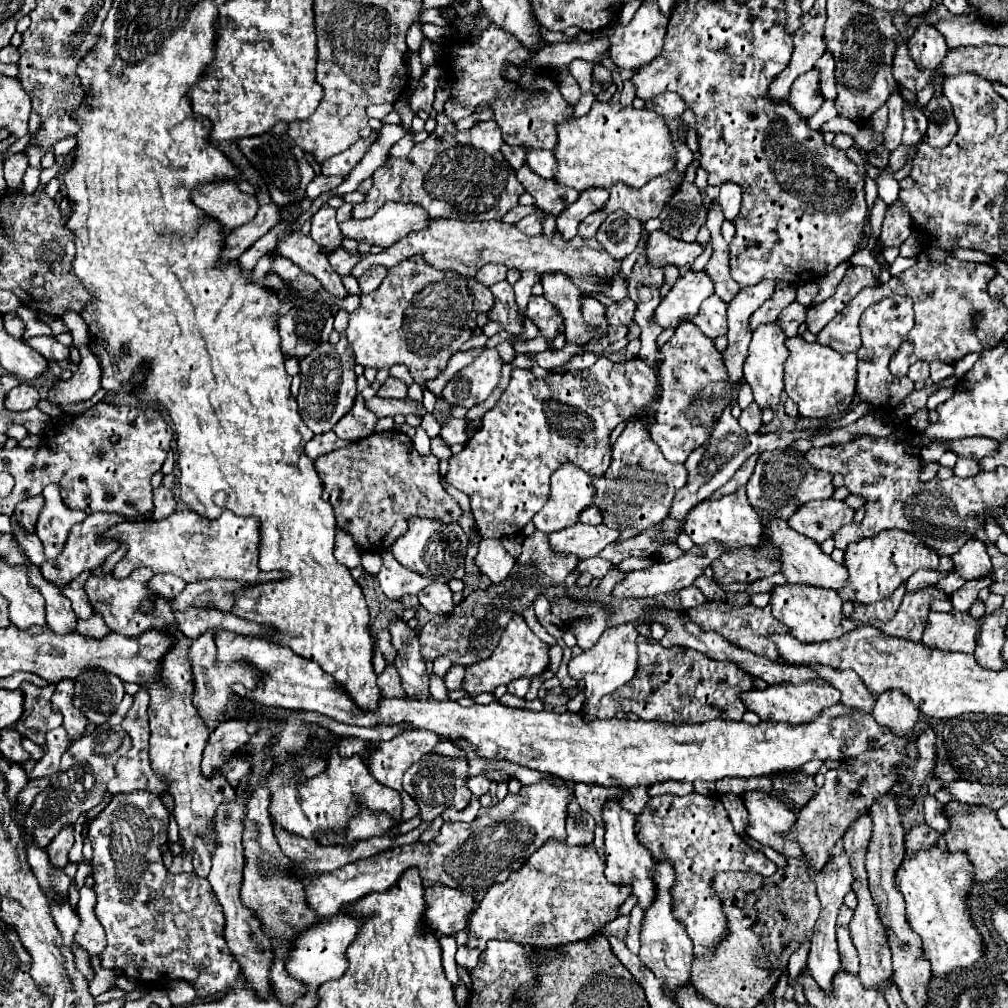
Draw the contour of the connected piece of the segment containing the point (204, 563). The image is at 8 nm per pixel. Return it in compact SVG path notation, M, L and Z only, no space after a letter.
M181 510L163 520L147 520L147 524L123 522L113 526L107 536L119 536L119 540L129 546L129 552L113 570L115 578L125 578L139 566L147 566L155 574L175 574L185 582L201 578L233 578L253 584L259 578L259 520L235 516L229 510L217 520L199 516L193 510Z

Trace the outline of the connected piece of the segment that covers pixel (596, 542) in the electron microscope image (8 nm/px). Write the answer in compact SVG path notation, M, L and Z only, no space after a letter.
M577 522L575 526L569 526L565 530L551 534L551 548L555 552L567 552L577 554L579 560L597 556L607 544L613 544L619 540L619 532L601 526L585 526Z

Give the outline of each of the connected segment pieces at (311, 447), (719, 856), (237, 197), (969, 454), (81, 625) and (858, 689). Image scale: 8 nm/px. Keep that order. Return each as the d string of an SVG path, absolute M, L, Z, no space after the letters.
M325 432L325 434L313 436L313 438L305 444L305 454L307 454L311 460L315 460L315 458L327 454L327 452L333 452L333 450L345 446L345 444L349 444L349 442L337 438L333 432Z
M653 796L635 824L637 840L655 856L673 862L677 880L673 886L673 914L685 924L695 946L695 956L701 956L707 946L717 944L727 934L727 922L721 910L721 900L715 894L711 880L721 870L753 870L761 876L771 876L777 866L761 852L749 848L733 830L733 824L719 796Z
M223 182L223 184L201 184L197 188L197 192L191 192L191 202L201 208L203 212L207 212L211 218L219 220L223 224L223 228L237 228L241 224L247 224L249 220L255 218L255 212L259 208L255 196L243 194L235 182Z
M967 438L967 440L947 440L947 450L955 452L957 456L963 458L983 458L991 452L995 452L999 446L999 442L991 440L991 438Z
M93 614L93 616L87 618L87 620L77 618L77 632L83 634L83 636L89 636L89 638L103 638L103 636L107 636L111 630L109 630L107 624L101 620L101 616Z
M807 664L807 666L815 668L815 672L819 672L819 676L823 676L823 680L833 684L841 692L841 702L845 706L859 708L863 712L873 710L875 700L873 700L871 692L865 688L863 680L859 680L859 676L855 676L855 672L851 672L851 670L837 672L835 668L823 668L821 664Z

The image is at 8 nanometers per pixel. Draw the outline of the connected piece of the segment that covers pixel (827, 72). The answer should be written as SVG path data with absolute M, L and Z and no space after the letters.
M825 52L819 60L817 60L819 72L821 72L821 92L825 98L835 100L837 90L835 90L835 60L831 56L831 52Z

